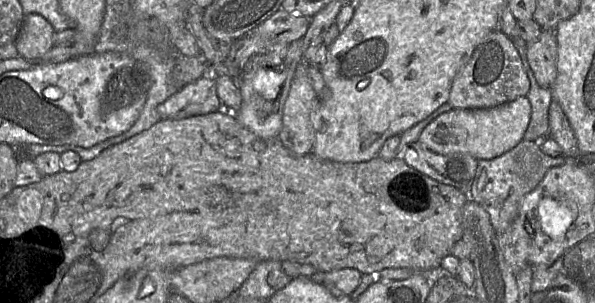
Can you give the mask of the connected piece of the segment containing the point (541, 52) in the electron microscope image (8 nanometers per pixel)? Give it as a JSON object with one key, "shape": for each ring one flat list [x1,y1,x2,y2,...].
{"shape":[[542,30,538,40,527,45,526,55,538,85,550,89,557,76,557,37,555,31]]}

